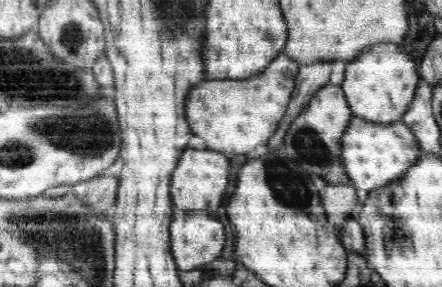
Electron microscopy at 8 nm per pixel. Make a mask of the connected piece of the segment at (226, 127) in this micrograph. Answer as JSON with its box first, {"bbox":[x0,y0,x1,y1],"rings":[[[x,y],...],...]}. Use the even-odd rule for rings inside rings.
{"bbox":[186,53,300,156],"rings":[[[281,53],[269,67],[256,76],[240,80],[203,81],[186,99],[186,116],[194,135],[201,137],[209,149],[227,156],[243,154],[267,143],[279,127],[293,95],[300,65]]]}

